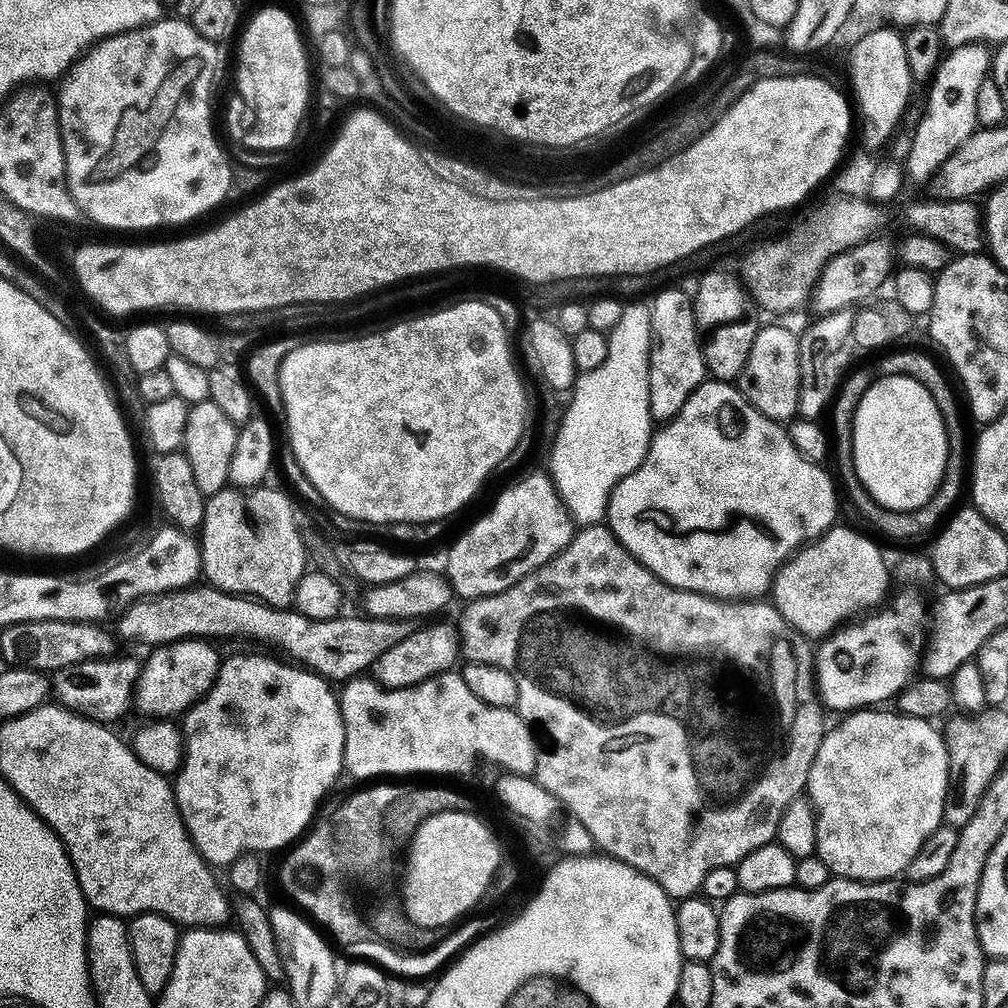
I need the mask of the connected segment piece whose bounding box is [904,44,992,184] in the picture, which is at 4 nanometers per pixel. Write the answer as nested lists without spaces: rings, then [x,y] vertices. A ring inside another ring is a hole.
[[[982,44],[955,48],[941,61],[930,86],[928,110],[916,128],[908,160],[904,164],[911,183],[929,183],[978,130],[978,95],[991,73],[991,61],[989,47]]]

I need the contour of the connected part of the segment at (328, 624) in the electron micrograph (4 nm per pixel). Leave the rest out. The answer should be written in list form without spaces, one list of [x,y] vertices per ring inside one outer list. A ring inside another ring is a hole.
[[[200,587],[182,588],[164,596],[141,599],[119,617],[120,625],[114,628],[115,635],[121,641],[133,640],[136,644],[149,644],[149,649],[152,650],[166,644],[177,644],[179,640],[197,638],[254,640],[258,644],[269,644],[270,647],[285,652],[295,663],[338,684],[365,675],[365,671],[371,671],[377,660],[388,650],[408,639],[407,636],[398,638],[396,634],[396,626],[402,626],[402,620],[341,616],[338,619],[318,622],[295,610],[271,608],[269,604],[234,596],[231,592],[222,592],[218,588]]]

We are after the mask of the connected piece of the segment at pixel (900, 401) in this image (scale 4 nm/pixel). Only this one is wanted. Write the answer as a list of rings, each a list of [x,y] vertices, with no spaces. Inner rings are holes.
[[[893,374],[877,379],[872,385],[872,389],[868,391],[862,398],[862,402],[856,411],[856,422],[851,429],[852,437],[852,459],[856,461],[856,473],[860,481],[864,483],[865,493],[869,497],[872,496],[881,504],[881,509],[894,512],[897,514],[916,514],[919,513],[919,508],[924,508],[935,501],[941,484],[944,483],[944,476],[948,473],[948,431],[944,425],[942,414],[938,410],[938,406],[934,402],[934,398],[930,394],[930,390],[926,390],[926,386],[922,386],[922,382],[918,382],[914,378],[903,374]]]

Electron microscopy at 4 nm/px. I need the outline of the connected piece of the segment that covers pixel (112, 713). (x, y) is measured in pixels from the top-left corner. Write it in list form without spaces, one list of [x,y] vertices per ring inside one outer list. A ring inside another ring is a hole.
[[[122,656],[91,660],[59,673],[54,680],[54,696],[60,699],[57,700],[59,707],[69,708],[71,712],[85,716],[87,720],[97,720],[99,724],[115,725],[115,720],[122,719],[128,708],[130,710],[133,707],[142,667],[139,659],[136,661]]]

